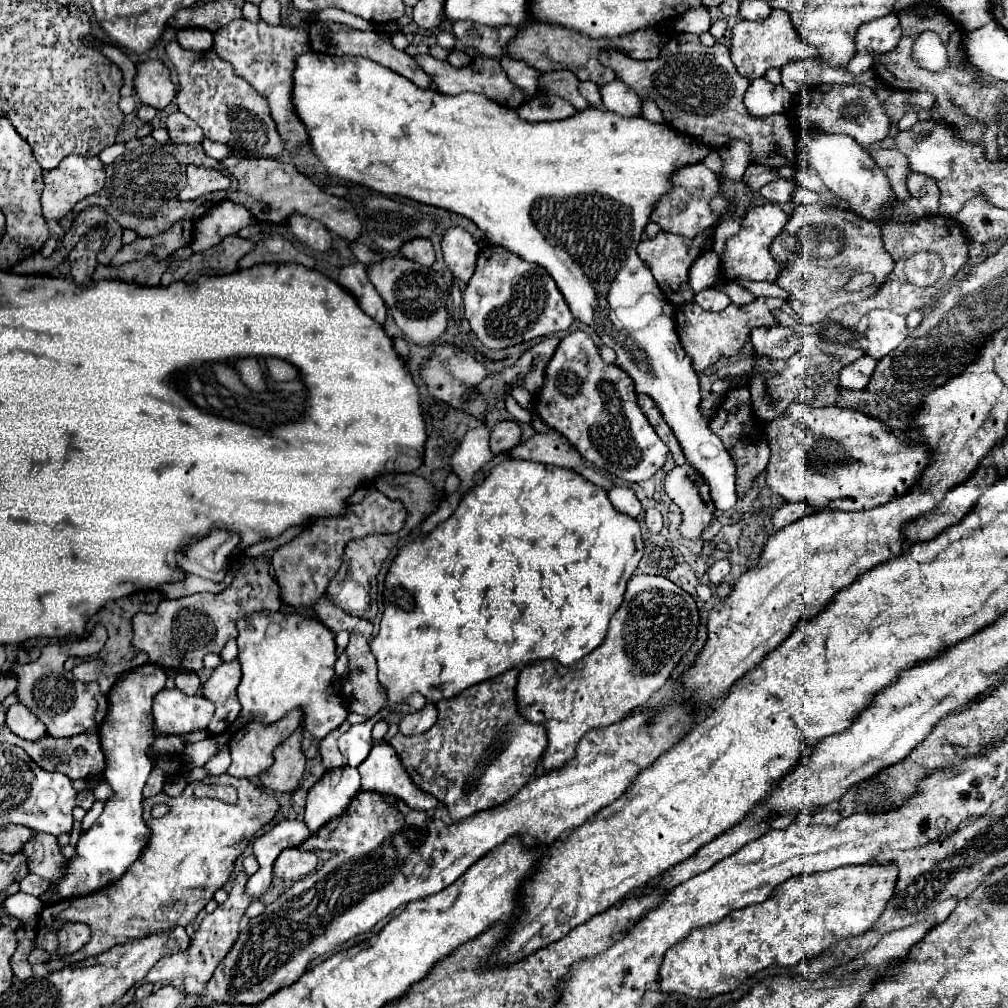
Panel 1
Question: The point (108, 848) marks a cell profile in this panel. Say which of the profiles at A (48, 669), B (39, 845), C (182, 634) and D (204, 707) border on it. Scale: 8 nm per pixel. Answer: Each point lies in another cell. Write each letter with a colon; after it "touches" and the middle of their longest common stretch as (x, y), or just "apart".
A: touches (105, 714)
B: touches (62, 874)
C: touches (159, 666)
D: touches (152, 705)

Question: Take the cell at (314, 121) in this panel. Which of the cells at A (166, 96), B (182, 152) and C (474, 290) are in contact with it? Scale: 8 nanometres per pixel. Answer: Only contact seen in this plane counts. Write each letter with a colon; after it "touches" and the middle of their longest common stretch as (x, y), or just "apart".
A: apart
B: apart
C: touches (543, 267)

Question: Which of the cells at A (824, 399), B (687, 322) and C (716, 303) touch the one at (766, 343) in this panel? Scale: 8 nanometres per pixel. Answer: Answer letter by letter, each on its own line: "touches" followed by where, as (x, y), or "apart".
A: touches (777, 358)
B: touches (760, 326)
C: apart

